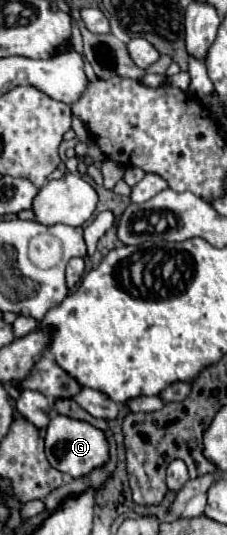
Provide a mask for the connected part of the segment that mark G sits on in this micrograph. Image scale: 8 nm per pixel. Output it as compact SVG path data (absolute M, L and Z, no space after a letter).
M54 415L50 419L50 425L46 427L46 457L54 469L78 479L88 475L92 469L104 467L110 459L110 447L108 447L106 433L102 429L96 429L86 421Z

